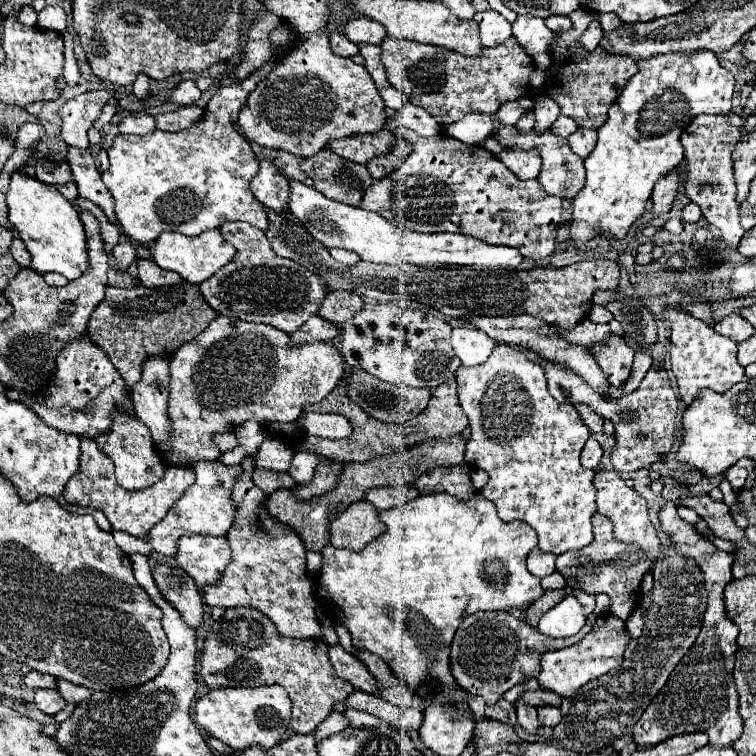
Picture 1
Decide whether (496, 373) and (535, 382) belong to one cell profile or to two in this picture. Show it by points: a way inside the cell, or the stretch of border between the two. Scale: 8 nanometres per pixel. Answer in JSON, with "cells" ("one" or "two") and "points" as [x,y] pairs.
{"cells":"one","points":[[516,366]]}

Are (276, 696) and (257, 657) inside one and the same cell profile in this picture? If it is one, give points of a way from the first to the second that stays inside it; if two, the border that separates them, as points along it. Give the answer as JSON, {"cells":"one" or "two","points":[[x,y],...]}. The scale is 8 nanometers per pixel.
{"cells":"two","points":[[209,690],[226,687],[252,688],[270,686],[273,684],[281,685],[290,696],[292,706],[292,714],[290,721],[291,727]]}

